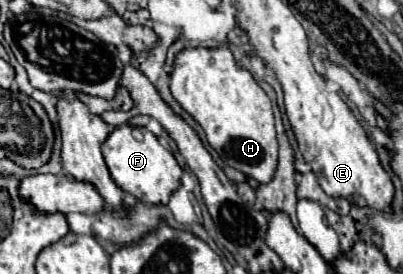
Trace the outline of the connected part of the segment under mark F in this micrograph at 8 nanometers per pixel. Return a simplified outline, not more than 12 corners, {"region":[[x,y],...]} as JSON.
{"region":[[115,127],[103,157],[139,201],[169,203],[183,169],[143,127]]}

